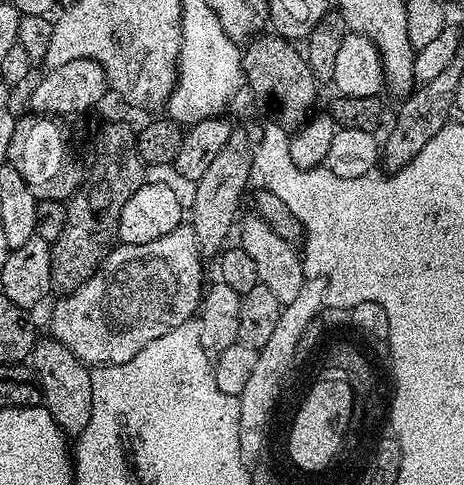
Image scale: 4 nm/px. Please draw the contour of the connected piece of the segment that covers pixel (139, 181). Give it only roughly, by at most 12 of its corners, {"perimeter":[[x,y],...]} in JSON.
{"perimeter":[[137,130],[96,133],[90,180],[51,242],[52,288],[73,293],[116,248],[146,182]]}

